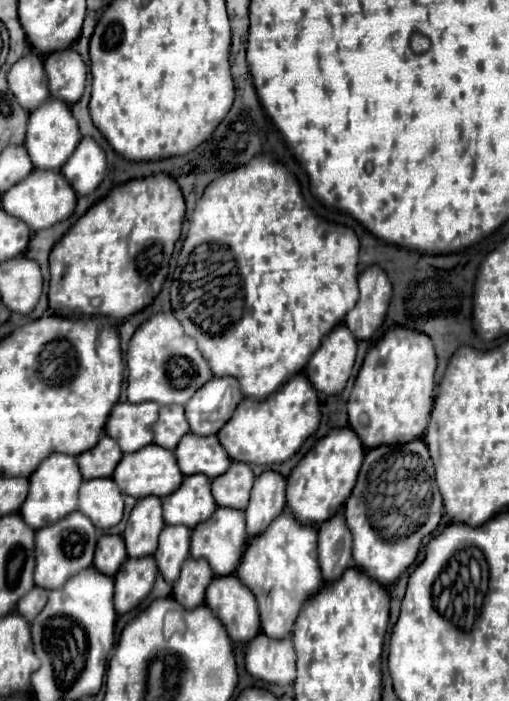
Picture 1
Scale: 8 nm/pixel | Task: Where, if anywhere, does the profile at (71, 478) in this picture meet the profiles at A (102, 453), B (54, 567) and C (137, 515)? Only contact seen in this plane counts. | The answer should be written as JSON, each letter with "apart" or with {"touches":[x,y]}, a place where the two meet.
{"A":{"touches":[79,468]},"B":{"touches":[57,519]},"C":"apart"}

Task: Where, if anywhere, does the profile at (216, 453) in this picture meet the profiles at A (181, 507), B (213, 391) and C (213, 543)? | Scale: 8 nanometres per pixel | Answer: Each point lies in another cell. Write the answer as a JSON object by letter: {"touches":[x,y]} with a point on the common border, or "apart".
{"A":{"touches":[199,474]},"B":{"touches":[202,435]},"C":"apart"}

